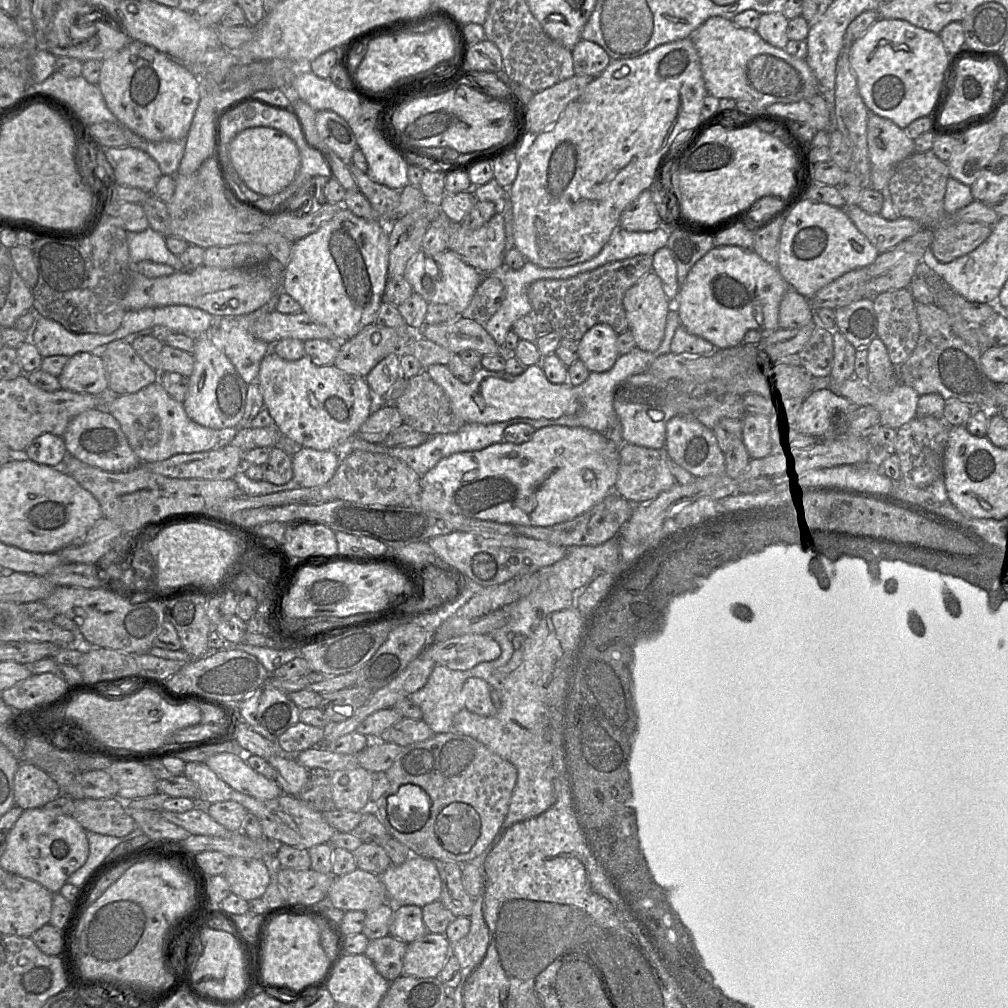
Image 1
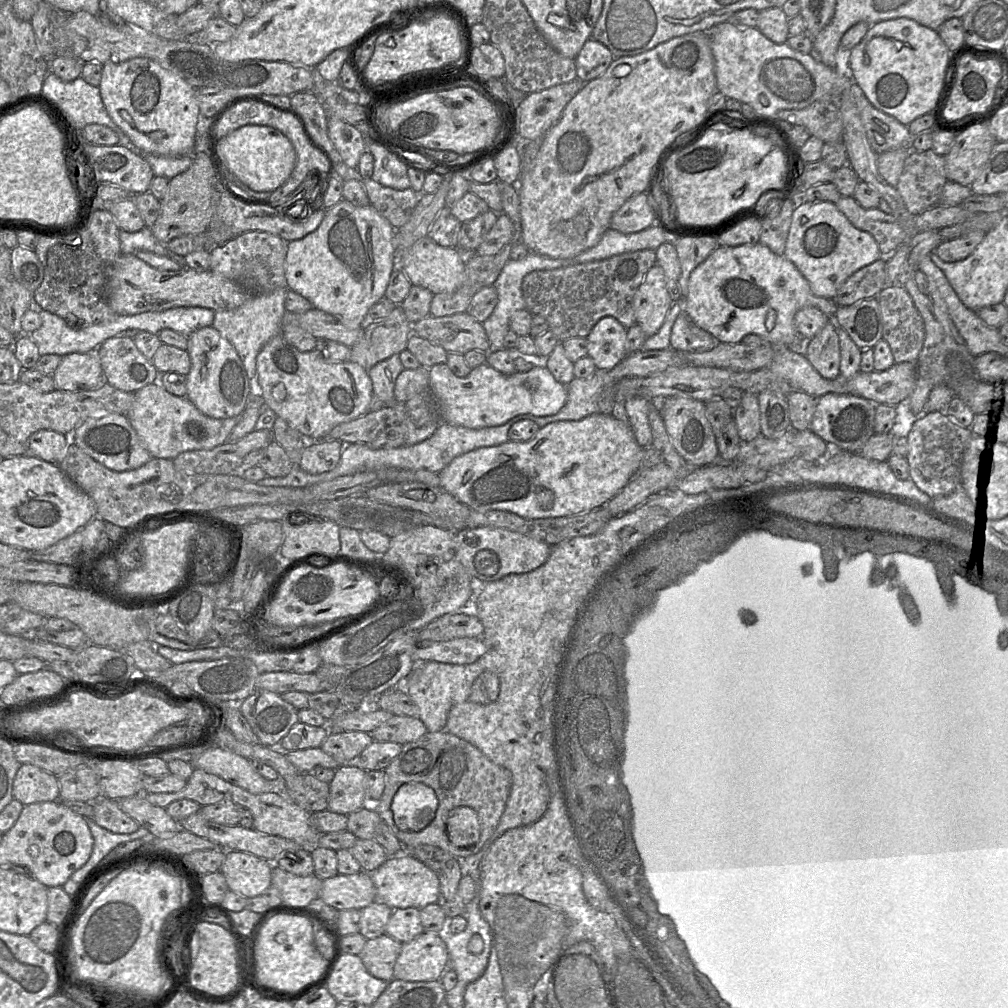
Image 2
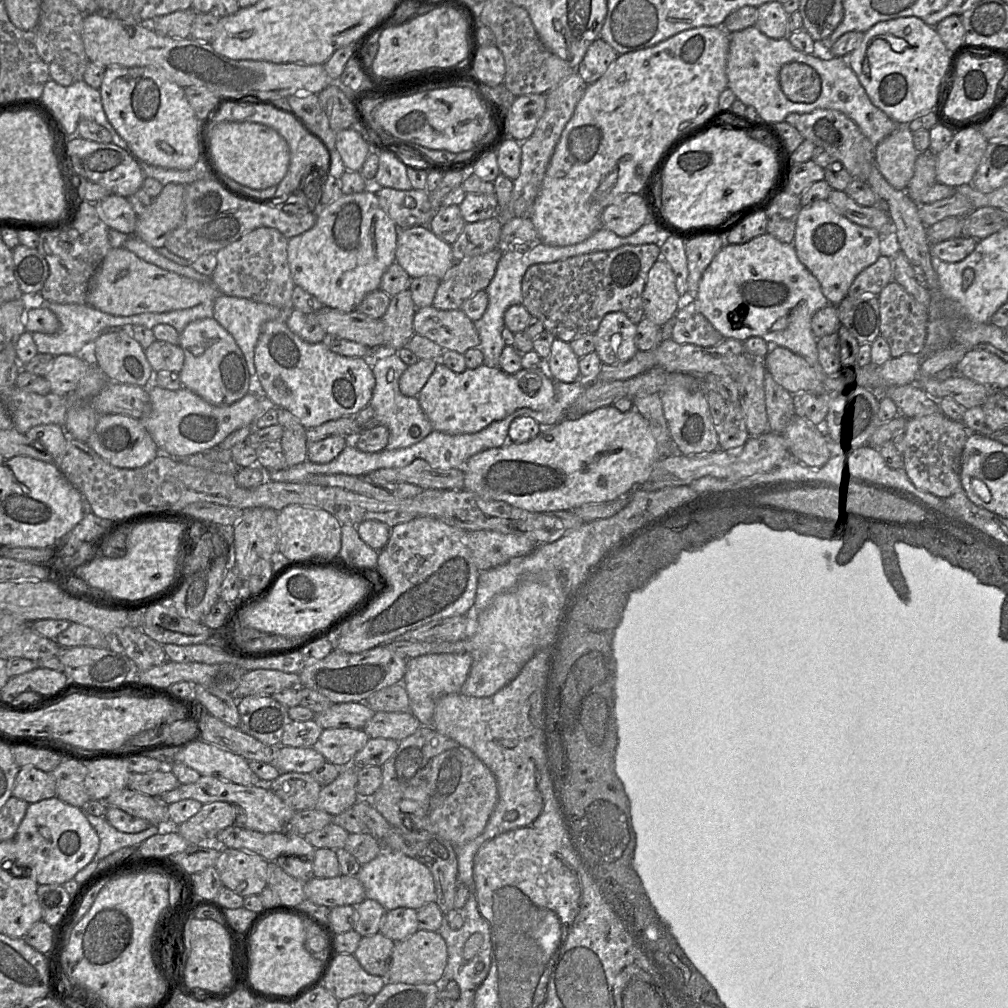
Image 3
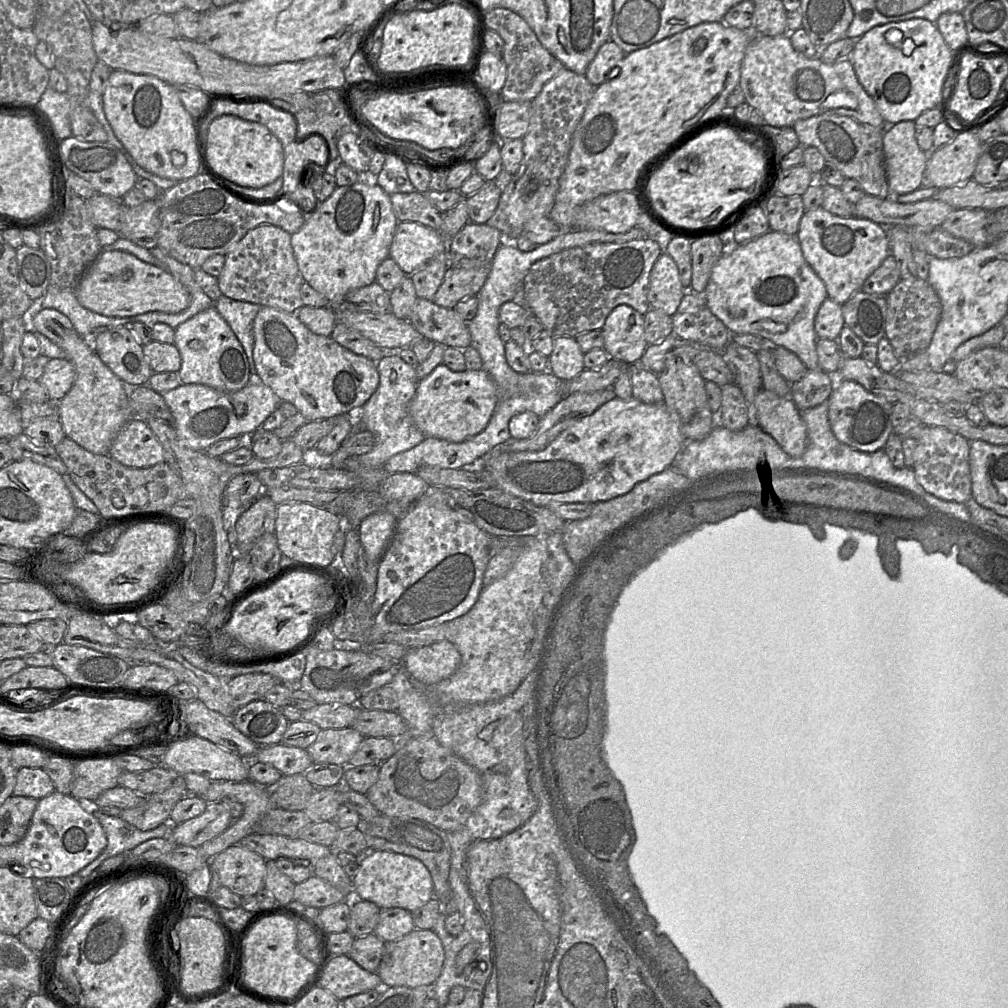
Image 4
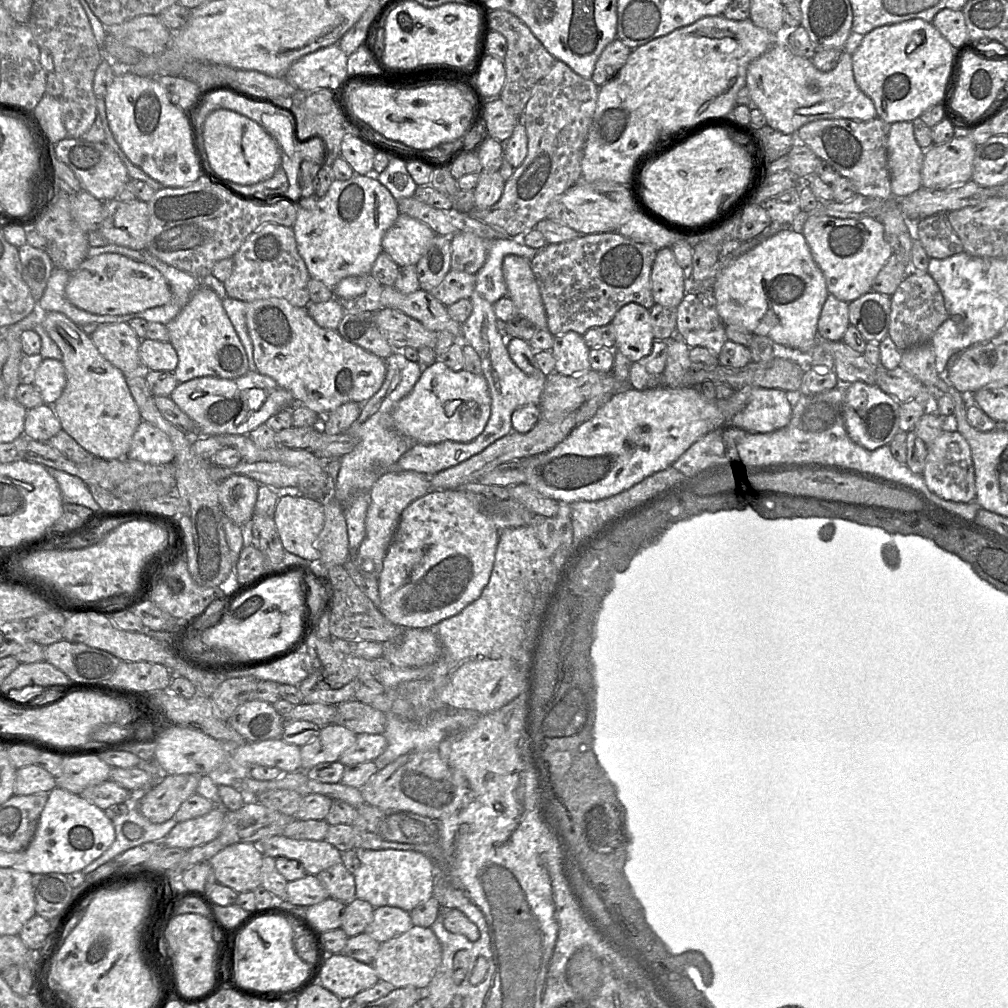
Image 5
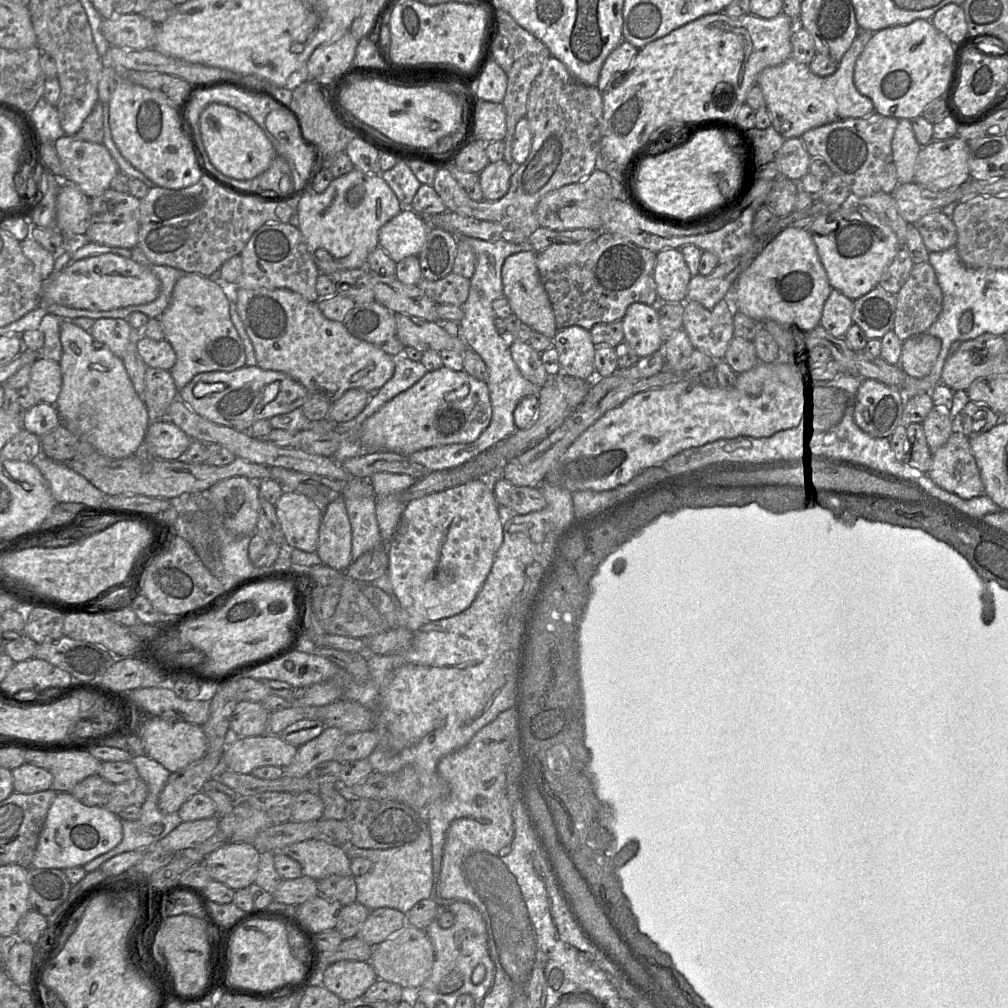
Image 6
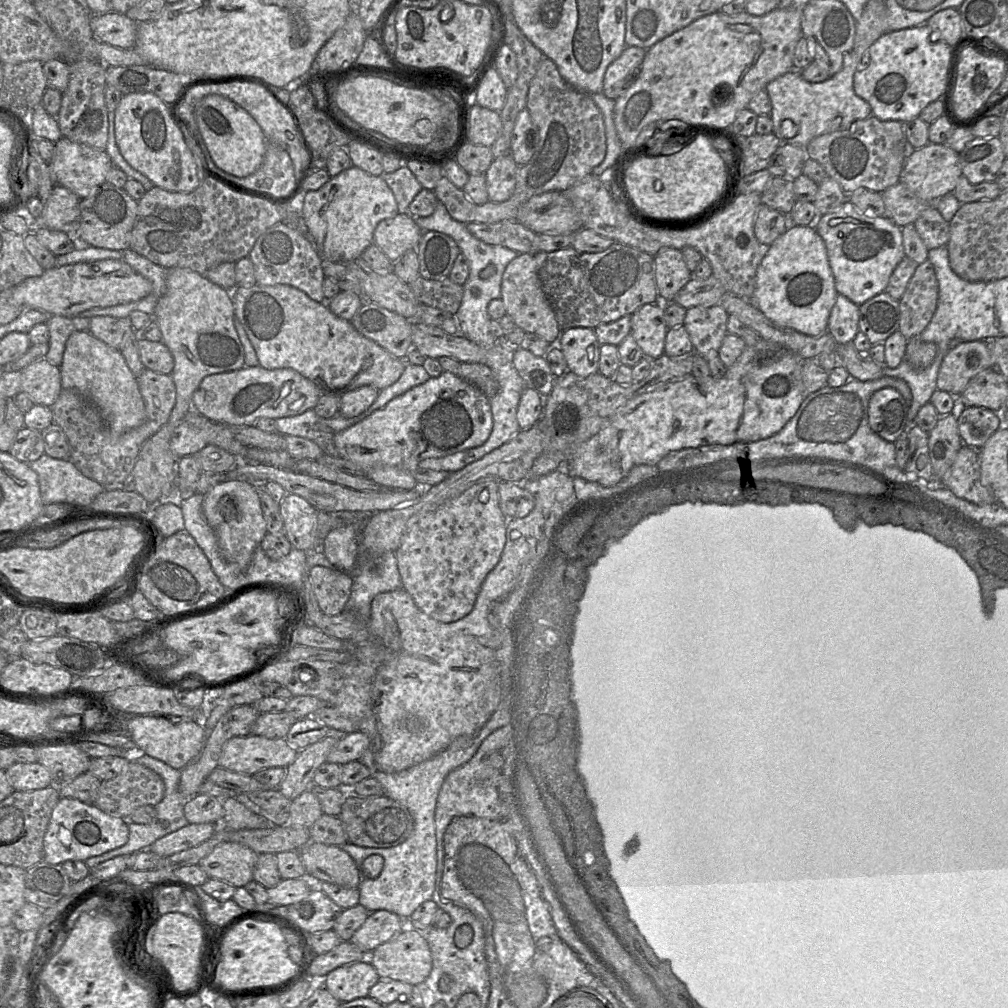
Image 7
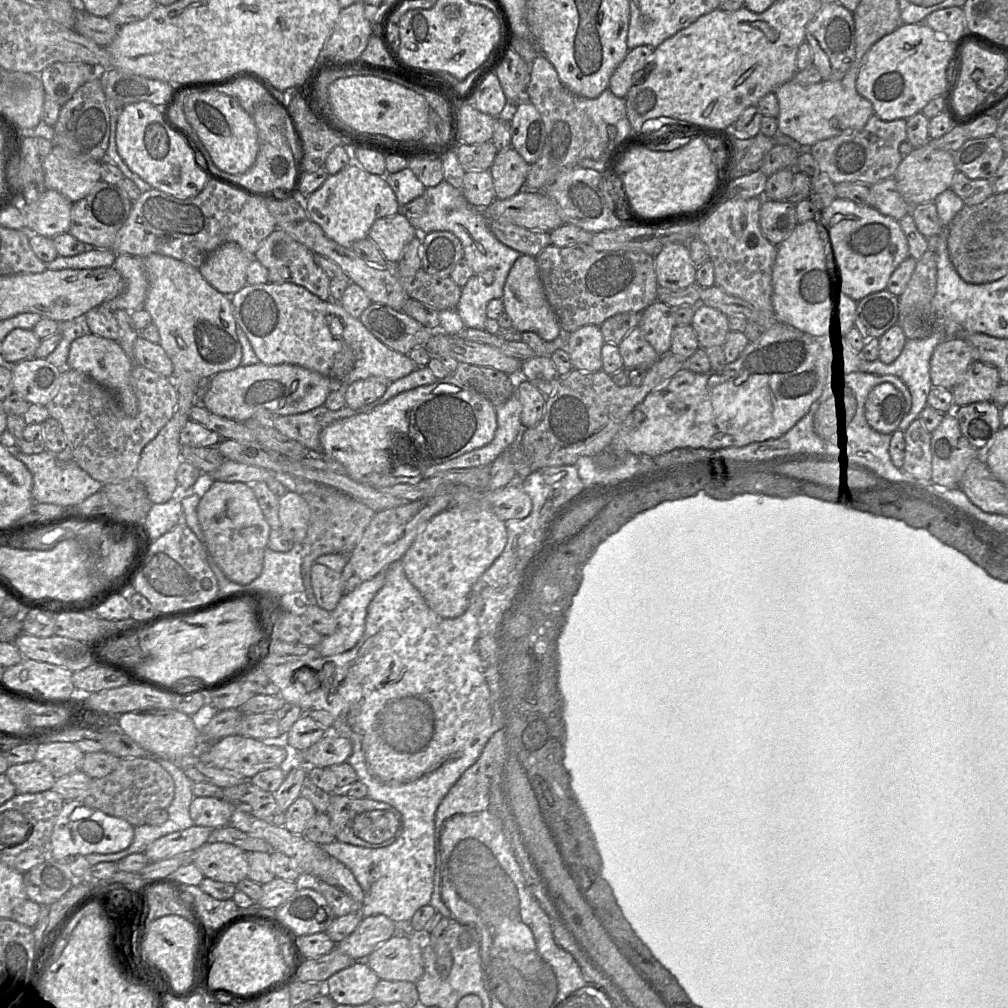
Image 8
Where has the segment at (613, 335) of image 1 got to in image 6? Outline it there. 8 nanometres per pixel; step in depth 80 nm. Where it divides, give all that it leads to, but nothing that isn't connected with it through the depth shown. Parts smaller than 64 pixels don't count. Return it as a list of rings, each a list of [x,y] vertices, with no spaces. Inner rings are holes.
[[[643,303],[631,304],[621,320],[624,341],[643,358],[662,348],[664,339],[661,334],[657,306]]]

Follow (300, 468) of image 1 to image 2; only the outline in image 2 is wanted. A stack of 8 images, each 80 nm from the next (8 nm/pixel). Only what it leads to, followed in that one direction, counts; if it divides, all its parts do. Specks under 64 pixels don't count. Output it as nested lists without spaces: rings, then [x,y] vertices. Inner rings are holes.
[[[318,441],[304,448],[298,466],[310,474],[321,474],[336,467],[341,452],[341,441]]]

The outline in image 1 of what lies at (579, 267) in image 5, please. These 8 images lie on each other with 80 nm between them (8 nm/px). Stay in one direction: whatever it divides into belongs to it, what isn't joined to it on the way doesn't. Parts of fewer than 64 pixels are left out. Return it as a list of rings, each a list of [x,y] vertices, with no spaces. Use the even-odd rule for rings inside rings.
[[[636,255],[607,263],[595,270],[563,280],[540,279],[531,283],[527,295],[533,313],[546,316],[562,339],[579,341],[594,325],[605,323],[620,334],[628,329],[623,297],[626,291],[652,271],[653,256]]]

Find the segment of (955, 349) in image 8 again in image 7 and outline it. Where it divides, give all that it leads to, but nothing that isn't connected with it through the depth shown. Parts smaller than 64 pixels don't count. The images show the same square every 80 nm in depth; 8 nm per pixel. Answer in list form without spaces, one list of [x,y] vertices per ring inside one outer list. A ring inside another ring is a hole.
[[[986,341],[960,343],[943,358],[937,389],[960,396],[972,378],[990,368],[994,368],[994,362]]]

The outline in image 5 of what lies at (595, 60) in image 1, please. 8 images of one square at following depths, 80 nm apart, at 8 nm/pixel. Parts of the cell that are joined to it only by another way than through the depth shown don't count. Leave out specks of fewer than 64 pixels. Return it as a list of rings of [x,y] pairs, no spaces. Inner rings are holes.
[[[619,39],[612,41],[604,48],[599,56],[591,80],[598,87],[607,83],[611,78],[615,77],[617,71],[625,65],[631,51],[632,50]]]

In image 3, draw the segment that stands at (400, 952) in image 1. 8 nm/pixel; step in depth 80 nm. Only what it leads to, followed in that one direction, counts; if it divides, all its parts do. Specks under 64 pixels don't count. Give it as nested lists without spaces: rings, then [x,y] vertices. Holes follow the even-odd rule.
[[[378,932],[362,937],[353,955],[367,973],[384,976],[389,969],[394,944],[394,941]]]

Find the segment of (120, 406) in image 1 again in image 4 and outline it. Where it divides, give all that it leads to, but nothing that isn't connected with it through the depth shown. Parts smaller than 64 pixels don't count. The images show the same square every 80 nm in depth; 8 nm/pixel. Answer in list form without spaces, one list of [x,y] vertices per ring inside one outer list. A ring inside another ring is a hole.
[[[263,383],[247,384],[231,393],[219,392],[203,384],[181,384],[160,394],[174,418],[173,428],[179,441],[185,447],[196,451],[204,451],[224,438],[253,433],[282,402],[272,389]]]

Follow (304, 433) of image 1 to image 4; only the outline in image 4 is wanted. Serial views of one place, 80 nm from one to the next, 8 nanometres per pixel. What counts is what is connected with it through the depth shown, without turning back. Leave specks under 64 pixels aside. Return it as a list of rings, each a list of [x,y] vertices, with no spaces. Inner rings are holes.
[[[261,306],[254,322],[256,373],[282,401],[292,403],[308,421],[355,413],[379,385],[376,362],[342,347],[330,336],[311,332],[293,313]]]

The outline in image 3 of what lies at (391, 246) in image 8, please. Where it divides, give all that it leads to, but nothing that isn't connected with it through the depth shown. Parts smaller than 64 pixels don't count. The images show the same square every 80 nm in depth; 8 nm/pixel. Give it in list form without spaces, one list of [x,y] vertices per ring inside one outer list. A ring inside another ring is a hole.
[[[429,226],[397,228],[395,262],[410,278],[435,276],[442,279],[455,263],[451,245],[439,239]]]

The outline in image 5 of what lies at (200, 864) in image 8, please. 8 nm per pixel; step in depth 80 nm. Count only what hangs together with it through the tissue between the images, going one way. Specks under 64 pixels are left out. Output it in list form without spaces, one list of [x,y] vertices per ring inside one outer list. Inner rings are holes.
[[[235,843],[210,858],[217,883],[237,893],[253,891],[261,885],[263,855],[253,843]]]

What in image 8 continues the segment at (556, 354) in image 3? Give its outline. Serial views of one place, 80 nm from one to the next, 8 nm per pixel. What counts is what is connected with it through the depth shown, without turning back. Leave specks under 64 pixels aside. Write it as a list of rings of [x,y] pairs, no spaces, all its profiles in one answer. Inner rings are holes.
[[[585,325],[567,334],[565,351],[573,368],[582,372],[602,370],[601,349],[605,343],[600,326]]]

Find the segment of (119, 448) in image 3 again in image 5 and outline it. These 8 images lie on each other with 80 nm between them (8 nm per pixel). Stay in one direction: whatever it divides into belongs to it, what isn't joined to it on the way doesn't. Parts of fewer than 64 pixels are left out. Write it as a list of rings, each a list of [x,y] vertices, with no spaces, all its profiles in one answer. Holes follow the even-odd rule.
[[[141,421],[133,434],[126,458],[149,464],[165,464],[172,462],[174,449],[163,431]]]

